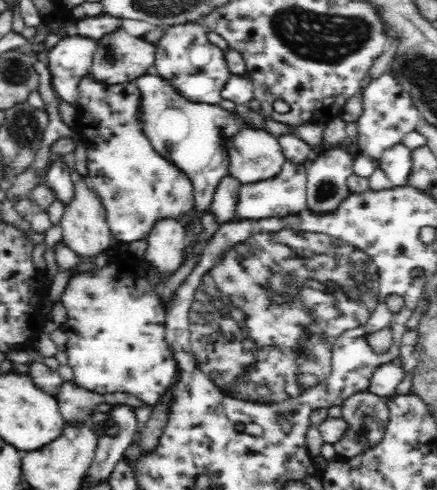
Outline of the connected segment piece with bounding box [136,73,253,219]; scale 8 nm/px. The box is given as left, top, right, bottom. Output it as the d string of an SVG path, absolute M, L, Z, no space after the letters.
M144 73L136 82L142 91L146 137L150 137L154 148L162 157L170 159L190 175L194 183L194 212L198 214L198 219L204 212L210 211L216 187L220 179L227 175L224 140L232 136L240 125L253 124L218 105L188 102L160 75Z

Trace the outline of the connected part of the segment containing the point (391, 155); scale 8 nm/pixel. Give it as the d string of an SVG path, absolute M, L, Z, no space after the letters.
M402 143L387 148L382 154L378 168L382 169L390 180L392 187L408 185L407 176L411 167L411 148Z

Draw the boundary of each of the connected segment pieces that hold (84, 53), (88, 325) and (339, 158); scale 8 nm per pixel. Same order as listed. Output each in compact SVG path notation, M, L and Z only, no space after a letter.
M71 33L49 48L49 71L58 99L76 102L78 81L90 70L96 45L96 39Z
M101 267L95 271L74 274L60 298L67 308L68 365L76 378L76 385L98 394L128 392L148 405L156 405L175 378L175 360L166 345L166 322L161 301L141 267L115 269Z
M341 147L318 154L307 172L308 209L325 213L348 196L347 178L354 174L354 159L354 154Z

